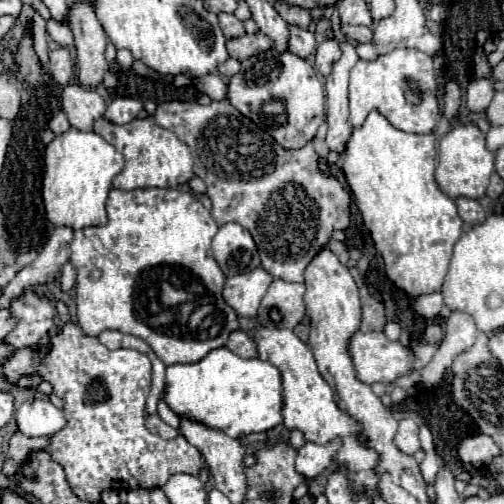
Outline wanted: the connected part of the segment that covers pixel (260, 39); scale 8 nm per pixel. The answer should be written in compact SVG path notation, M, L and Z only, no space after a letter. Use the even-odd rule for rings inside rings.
M254 33L254 35L242 35L242 37L236 37L236 39L230 39L226 43L226 49L230 53L230 57L236 57L238 61L244 61L252 55L258 55L258 53L264 53L272 47L272 39L262 35L262 33Z

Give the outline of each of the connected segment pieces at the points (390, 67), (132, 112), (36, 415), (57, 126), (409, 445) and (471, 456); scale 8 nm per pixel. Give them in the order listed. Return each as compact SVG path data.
M394 49L376 61L358 61L350 71L350 117L352 127L360 127L374 109L384 115L396 129L406 133L432 133L440 107L436 99L438 79L432 57L418 49Z
M118 97L106 107L104 119L114 125L124 125L124 123L130 123L132 119L136 119L140 115L140 111L142 111L140 101L130 99L130 97Z
M36 399L20 405L16 411L16 423L18 431L26 437L52 437L66 425L66 419L62 409L56 409L48 399Z
M59 110L52 116L48 122L48 127L52 129L56 135L62 135L62 133L66 133L66 131L70 129L68 119L66 119L66 115L64 115L62 110Z
M402 419L398 433L394 437L396 447L406 453L406 455L414 455L416 451L420 451L420 439L418 439L418 425L414 419Z
M474 435L462 439L458 447L458 457L462 463L470 463L474 467L488 465L496 455L500 455L498 445L488 435Z

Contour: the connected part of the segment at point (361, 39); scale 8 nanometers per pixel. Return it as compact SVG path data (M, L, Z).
M342 25L340 27L344 37L350 43L368 43L372 39L372 29L370 27L352 27L352 25Z

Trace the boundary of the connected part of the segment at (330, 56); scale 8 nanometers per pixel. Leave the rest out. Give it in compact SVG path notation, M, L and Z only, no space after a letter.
M324 39L324 41L318 45L318 49L316 49L316 63L314 63L316 71L318 71L320 75L324 75L324 77L330 75L332 65L340 59L340 55L342 55L342 51L340 51L338 41L336 41L336 39Z

